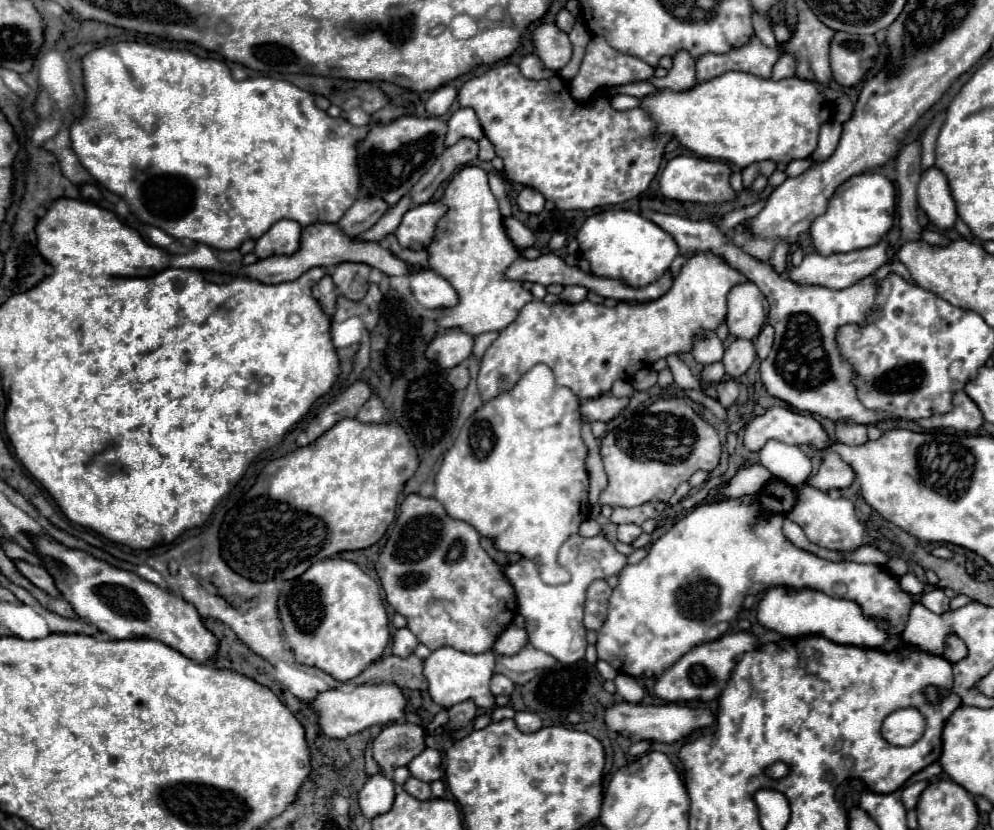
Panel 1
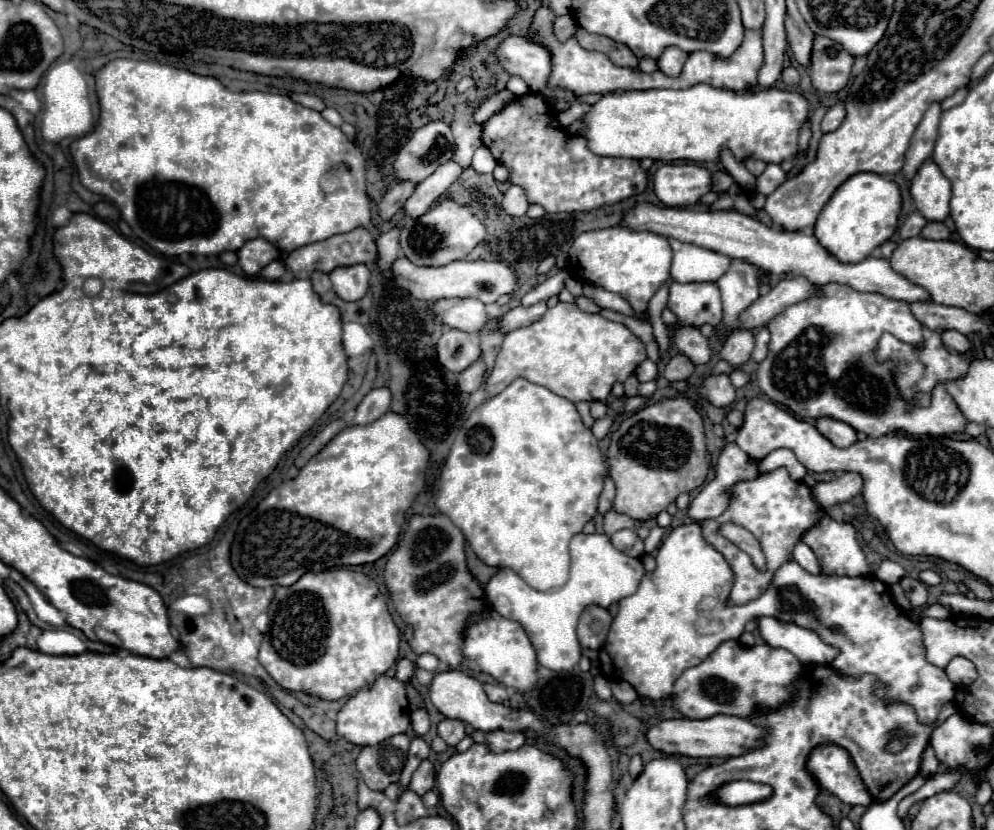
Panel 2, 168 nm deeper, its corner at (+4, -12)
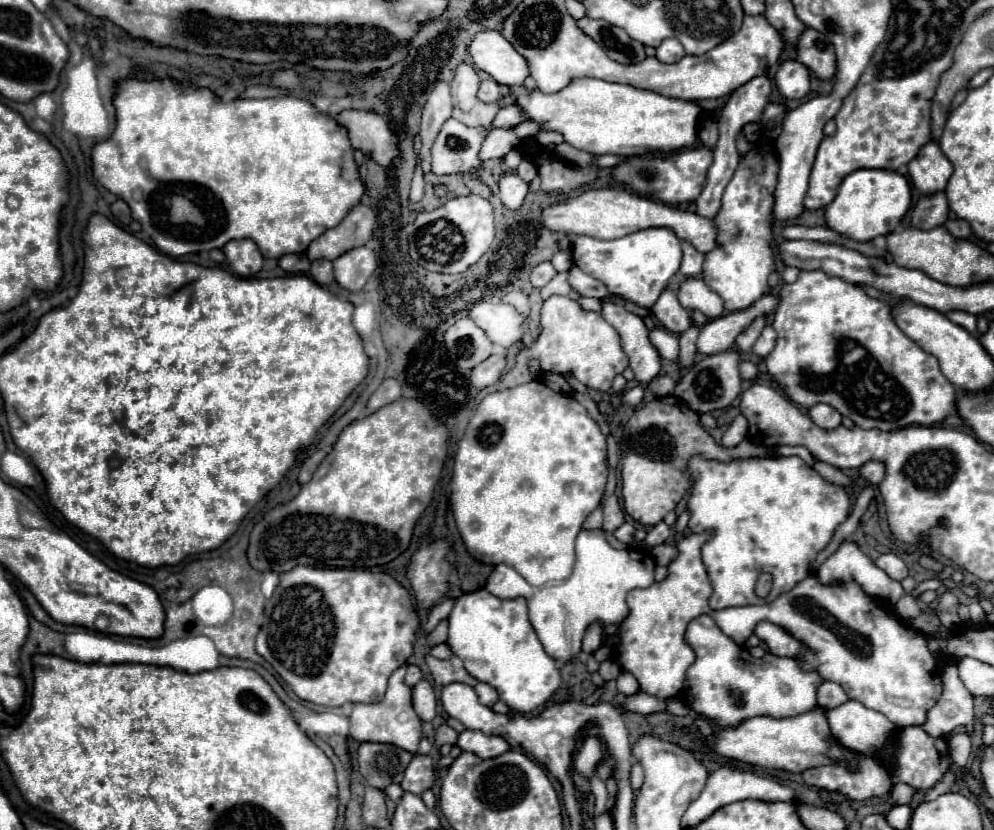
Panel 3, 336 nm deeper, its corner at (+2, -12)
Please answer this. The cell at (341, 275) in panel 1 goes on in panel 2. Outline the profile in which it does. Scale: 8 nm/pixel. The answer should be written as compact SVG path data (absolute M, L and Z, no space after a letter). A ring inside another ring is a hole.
M357 264L357 266L347 266L347 268L337 268L329 274L329 278L331 278L335 294L341 300L355 302L367 294L371 272L365 264Z

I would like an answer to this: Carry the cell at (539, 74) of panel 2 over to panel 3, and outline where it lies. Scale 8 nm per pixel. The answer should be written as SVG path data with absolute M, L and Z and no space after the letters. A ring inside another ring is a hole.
M497 30L477 32L467 52L475 68L487 72L497 82L507 82L513 86L523 84L529 76L523 56Z

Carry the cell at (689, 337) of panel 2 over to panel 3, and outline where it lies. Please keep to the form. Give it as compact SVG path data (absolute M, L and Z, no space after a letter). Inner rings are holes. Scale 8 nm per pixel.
M663 290L661 296L657 298L657 302L651 306L651 314L669 330L675 334L681 334L683 330L687 330L691 326L691 316L689 310L685 310L679 300L677 294L673 290Z

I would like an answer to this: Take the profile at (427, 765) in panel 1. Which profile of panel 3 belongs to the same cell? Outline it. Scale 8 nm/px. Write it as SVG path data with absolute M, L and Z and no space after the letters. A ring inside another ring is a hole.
M415 754L411 764L405 770L405 776L401 780L401 788L411 794L423 794L425 790L431 788L435 778L435 768L431 756Z

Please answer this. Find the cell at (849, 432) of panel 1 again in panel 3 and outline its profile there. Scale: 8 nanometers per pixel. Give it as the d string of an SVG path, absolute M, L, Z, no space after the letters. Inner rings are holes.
M813 404L809 408L809 418L819 428L825 428L825 430L831 430L831 428L841 424L841 414L833 406L829 406L829 404Z

